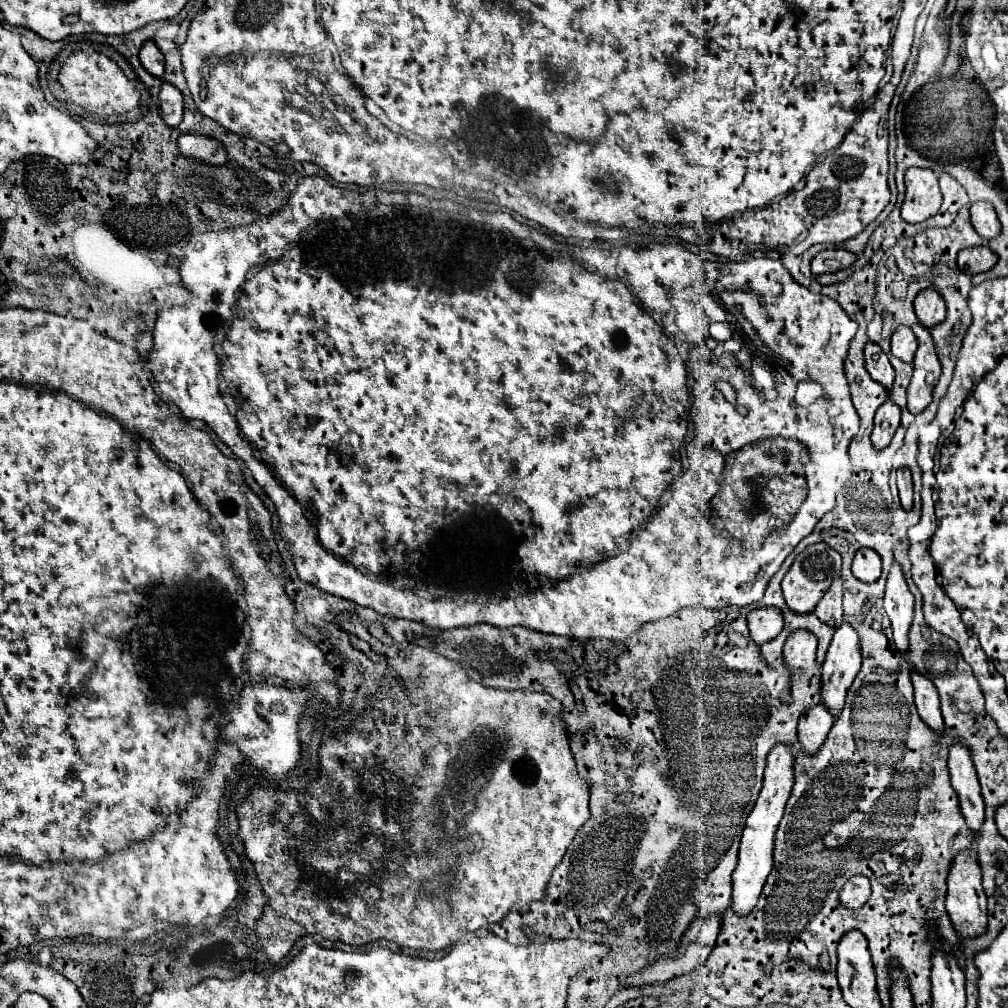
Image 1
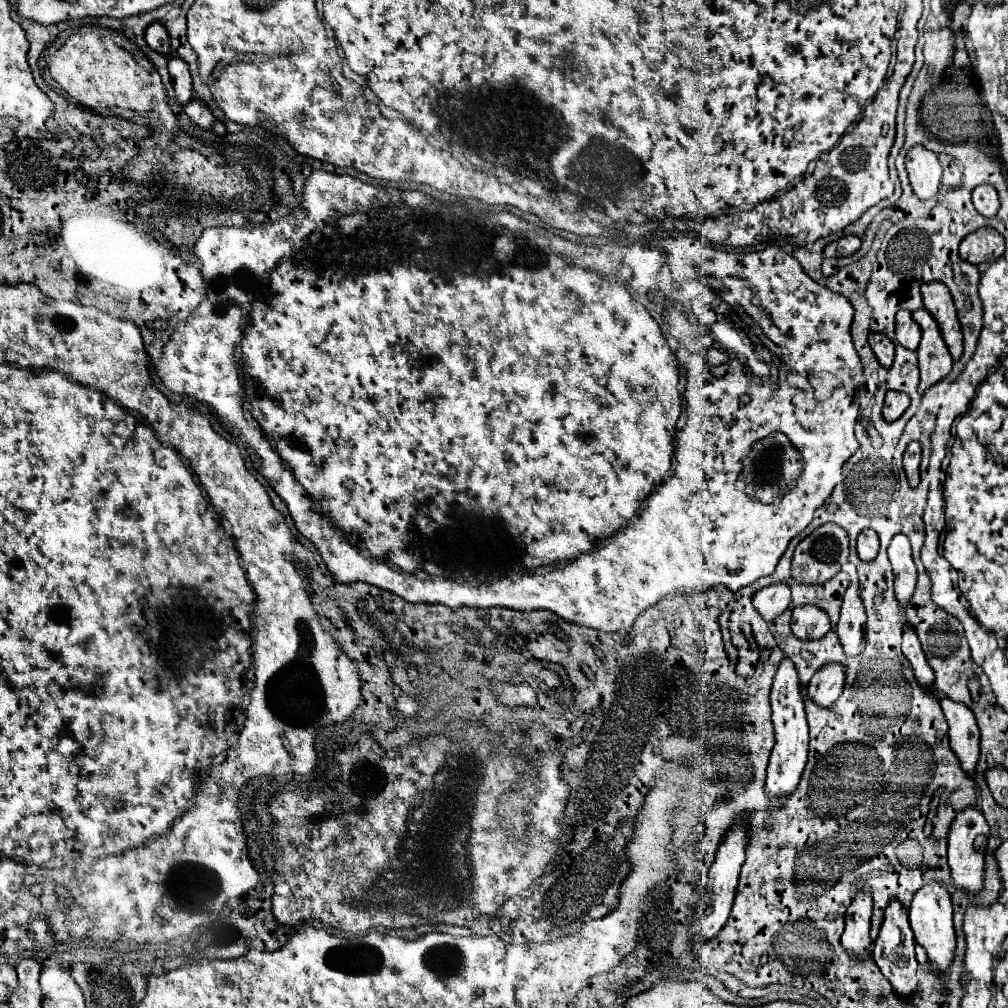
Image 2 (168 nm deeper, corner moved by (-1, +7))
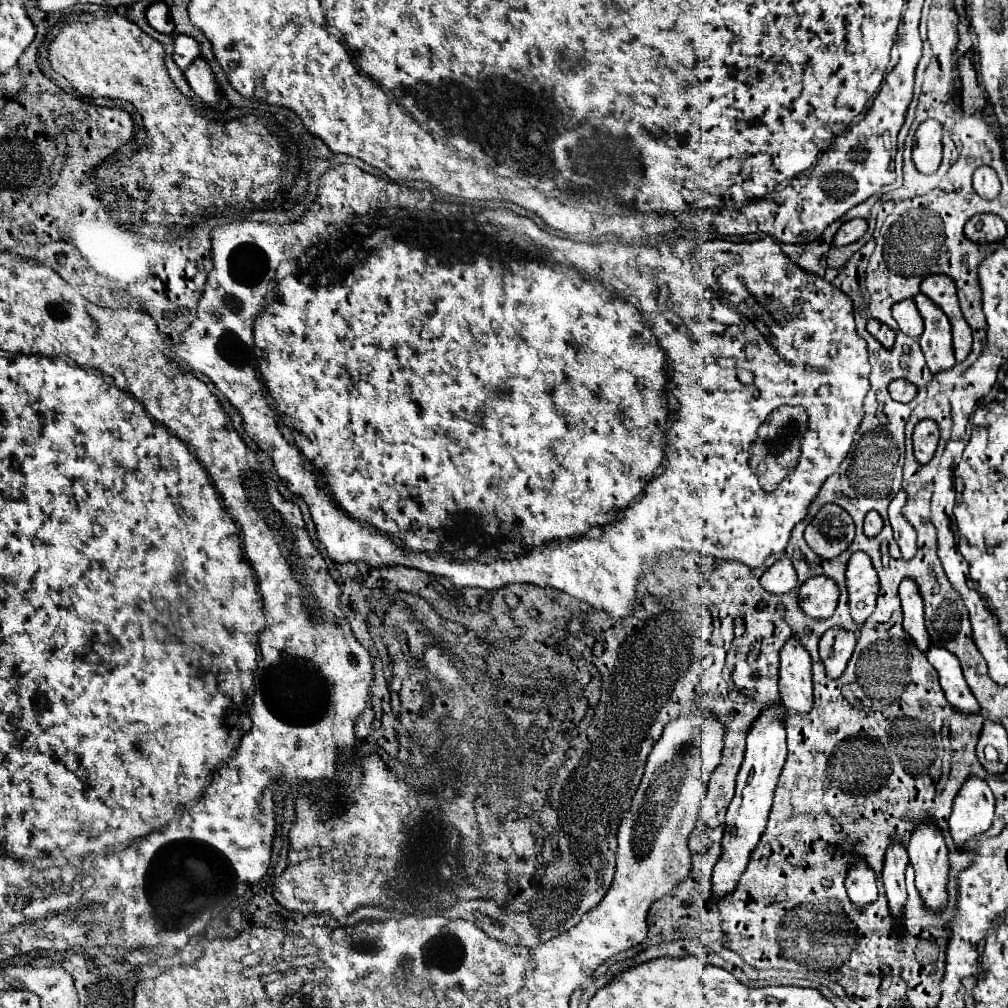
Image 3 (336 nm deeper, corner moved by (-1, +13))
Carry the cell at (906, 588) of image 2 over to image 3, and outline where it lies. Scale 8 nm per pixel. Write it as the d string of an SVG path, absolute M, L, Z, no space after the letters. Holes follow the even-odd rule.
M899 490L895 494L895 498L891 500L891 504L889 504L889 520L891 520L895 540L897 540L899 548L901 548L903 558L911 560L915 556L915 552L917 552L917 544L915 544L915 528L901 514L901 508L905 506L905 502L907 502L907 492Z

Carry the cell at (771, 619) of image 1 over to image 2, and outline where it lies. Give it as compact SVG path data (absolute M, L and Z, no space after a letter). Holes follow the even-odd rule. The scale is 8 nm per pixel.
M773 584L753 596L753 606L763 620L773 622L791 606L791 590L787 584Z

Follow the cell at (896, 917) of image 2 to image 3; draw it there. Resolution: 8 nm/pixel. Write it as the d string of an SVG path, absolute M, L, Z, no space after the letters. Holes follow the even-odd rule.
M899 842L891 844L885 854L885 866L881 880L889 898L889 910L893 916L903 916L903 906L907 900L905 890L905 868L907 868L907 848Z

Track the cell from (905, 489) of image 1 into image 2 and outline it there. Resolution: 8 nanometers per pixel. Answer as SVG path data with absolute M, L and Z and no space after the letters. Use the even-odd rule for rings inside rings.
M911 442L903 454L903 468L911 488L919 484L919 462L921 462L921 446L917 442Z

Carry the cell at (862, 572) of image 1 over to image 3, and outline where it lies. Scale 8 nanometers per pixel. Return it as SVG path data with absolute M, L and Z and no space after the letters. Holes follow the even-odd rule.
M871 510L867 516L865 516L865 536L877 536L883 528L883 518Z

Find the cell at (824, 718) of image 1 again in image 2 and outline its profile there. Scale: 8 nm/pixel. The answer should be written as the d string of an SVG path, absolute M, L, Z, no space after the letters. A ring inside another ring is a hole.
M829 664L821 668L811 682L807 684L807 698L817 704L819 708L833 708L837 698L843 692L845 684L845 670L841 664Z

